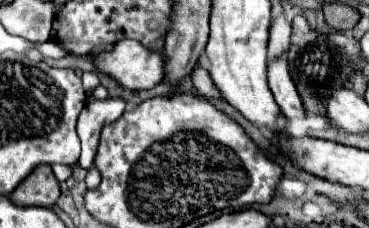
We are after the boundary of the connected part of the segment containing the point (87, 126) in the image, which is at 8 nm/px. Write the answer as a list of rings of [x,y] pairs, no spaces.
[[[105,99],[105,101],[89,101],[79,115],[77,133],[81,139],[81,157],[79,165],[89,169],[93,157],[97,153],[99,135],[105,123],[113,123],[125,111],[127,103],[123,99]]]

